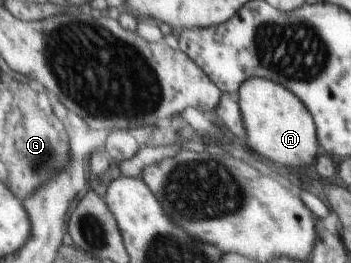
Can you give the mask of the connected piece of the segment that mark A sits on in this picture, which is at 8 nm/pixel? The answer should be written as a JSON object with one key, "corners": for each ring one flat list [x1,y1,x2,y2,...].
{"corners":[[253,77,241,84,237,93,238,109,246,134,246,149,283,166,307,166,317,152,315,118,289,89,272,80]]}

